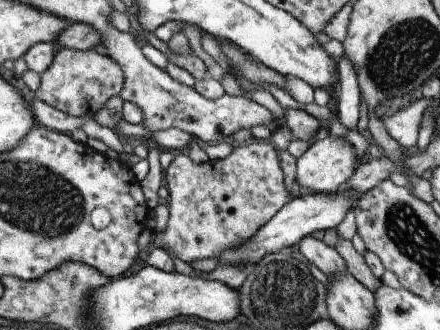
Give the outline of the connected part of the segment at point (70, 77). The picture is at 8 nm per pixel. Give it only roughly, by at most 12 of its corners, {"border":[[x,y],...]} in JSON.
{"border":[[62,48],[38,100],[92,117],[124,84],[94,49]]}

